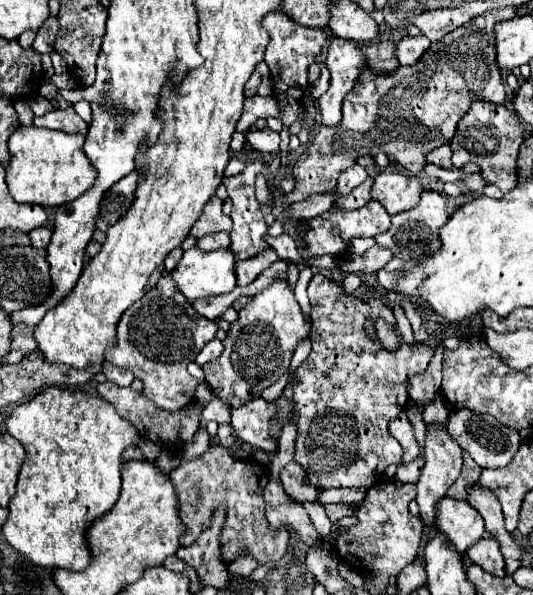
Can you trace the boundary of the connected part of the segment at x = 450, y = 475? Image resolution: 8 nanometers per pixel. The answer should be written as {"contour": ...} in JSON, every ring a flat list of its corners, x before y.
{"contour":[[430,423,426,425,426,441,424,441,424,467,422,467,422,475,418,479,418,497,416,503,420,505,420,517,424,523,434,525,434,505,436,501,440,501,448,487,456,481,456,477,460,475,462,469,462,449,460,445,456,445,456,441,452,441,452,437,446,431,446,425,440,423]]}

